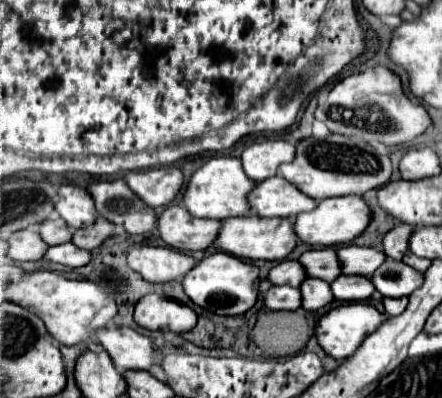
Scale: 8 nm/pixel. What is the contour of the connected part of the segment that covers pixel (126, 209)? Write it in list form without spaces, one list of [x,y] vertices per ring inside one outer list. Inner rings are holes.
[[[122,178],[112,182],[94,182],[88,186],[88,192],[94,198],[98,216],[122,226],[130,234],[144,234],[156,226],[154,210],[130,192]]]

